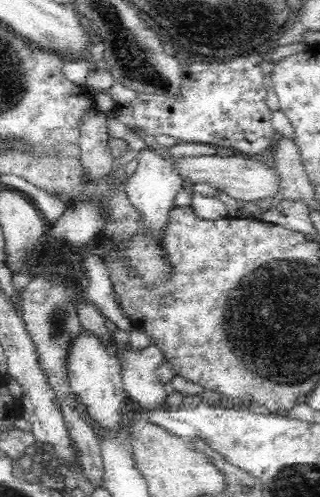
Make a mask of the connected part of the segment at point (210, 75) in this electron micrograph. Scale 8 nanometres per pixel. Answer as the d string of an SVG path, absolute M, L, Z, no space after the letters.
M239 56L224 62L206 62L189 60L184 67L185 78L183 101L174 101L172 97L156 93L139 93L134 100L115 103L107 115L122 122L131 132L146 136L172 136L178 142L192 144L213 144L214 146L238 149L246 155L267 155L276 130L271 125L270 108L266 104L267 88L258 71L261 58Z

